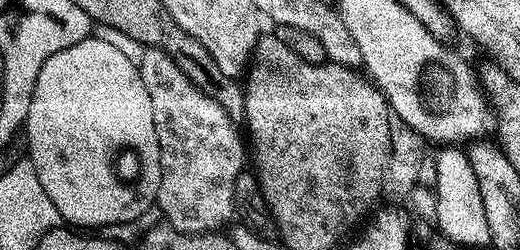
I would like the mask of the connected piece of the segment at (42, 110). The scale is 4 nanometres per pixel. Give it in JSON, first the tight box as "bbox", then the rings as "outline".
{"bbox":[23,36,142,227],"outline":[[[95,36],[84,38],[79,40],[79,44],[71,44],[71,48],[55,52],[55,56],[47,59],[43,68],[39,68],[39,80],[35,80],[31,108],[23,127],[27,158],[39,176],[39,184],[43,184],[43,192],[51,196],[51,204],[55,204],[62,219],[70,227],[124,227],[129,224],[129,195],[134,192],[134,187],[116,178],[114,166],[105,166],[101,158],[93,158],[93,150],[97,150],[97,130],[93,130],[93,106],[117,106],[117,98],[121,98],[121,102],[129,98],[129,86],[142,85],[138,63],[127,60],[127,56],[122,56],[112,44],[106,44]]]}

